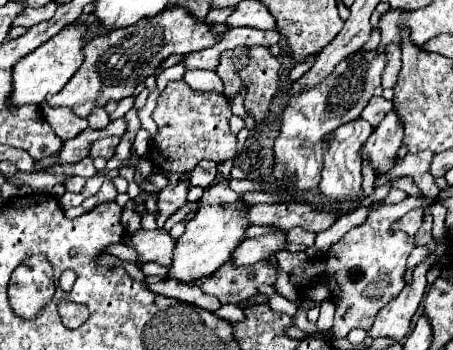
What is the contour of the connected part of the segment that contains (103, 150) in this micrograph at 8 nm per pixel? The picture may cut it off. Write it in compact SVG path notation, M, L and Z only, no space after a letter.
M110 136L110 138L102 138L102 140L96 140L92 144L92 150L90 150L90 158L98 158L102 156L104 160L110 160L116 152L116 146L120 144L120 138L118 136Z

